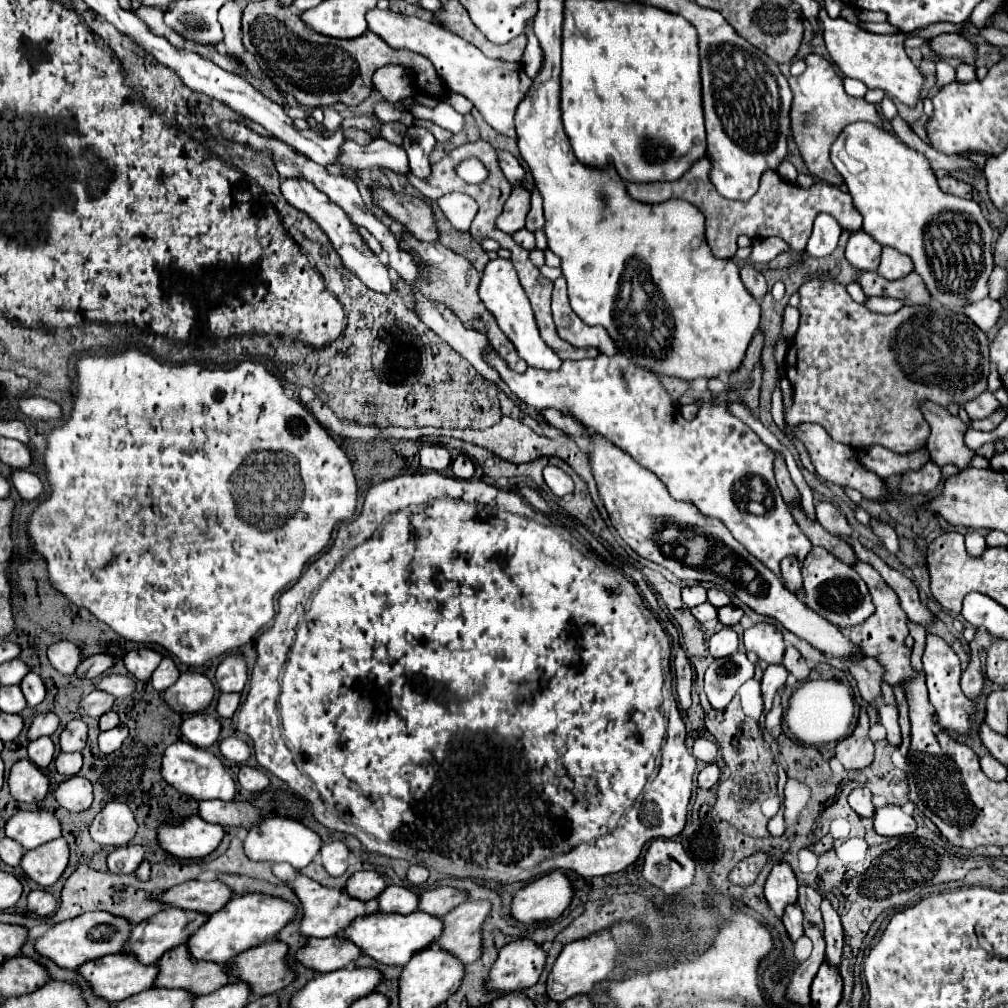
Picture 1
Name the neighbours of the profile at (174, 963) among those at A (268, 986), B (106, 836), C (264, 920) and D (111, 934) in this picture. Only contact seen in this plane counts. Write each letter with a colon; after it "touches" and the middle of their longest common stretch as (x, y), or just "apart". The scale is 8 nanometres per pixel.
A: touches (227, 973)
B: apart
C: touches (201, 959)
D: apart

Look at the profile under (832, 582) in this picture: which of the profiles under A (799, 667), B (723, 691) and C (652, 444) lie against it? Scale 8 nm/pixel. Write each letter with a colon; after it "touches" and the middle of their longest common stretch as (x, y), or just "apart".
A: apart
B: apart
C: touches (807, 553)

